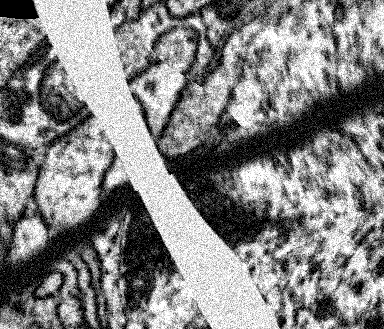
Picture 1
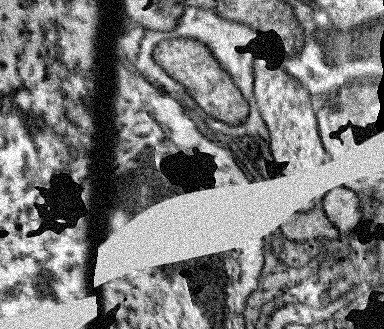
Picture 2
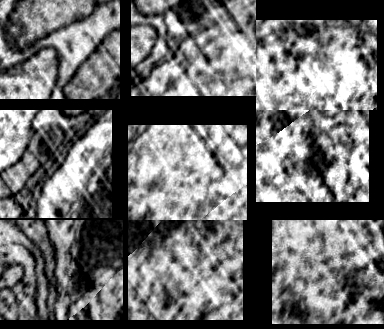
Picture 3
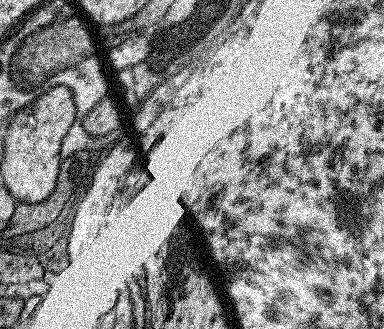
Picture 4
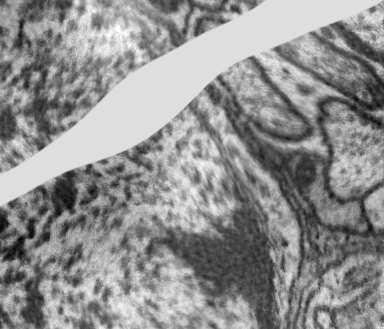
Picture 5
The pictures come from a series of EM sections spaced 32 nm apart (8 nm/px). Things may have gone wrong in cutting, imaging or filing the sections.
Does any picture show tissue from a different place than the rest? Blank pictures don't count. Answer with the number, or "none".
none

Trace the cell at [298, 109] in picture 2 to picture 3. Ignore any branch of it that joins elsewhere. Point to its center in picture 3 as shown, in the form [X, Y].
[0, 137]

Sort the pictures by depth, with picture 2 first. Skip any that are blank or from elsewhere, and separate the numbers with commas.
2, 5, 3, 1, 4

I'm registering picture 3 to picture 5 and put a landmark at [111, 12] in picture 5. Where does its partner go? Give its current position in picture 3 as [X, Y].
[248, 29]

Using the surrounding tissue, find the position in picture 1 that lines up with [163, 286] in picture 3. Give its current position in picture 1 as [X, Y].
[194, 320]

